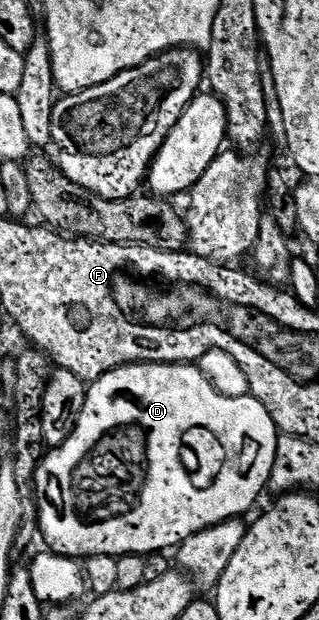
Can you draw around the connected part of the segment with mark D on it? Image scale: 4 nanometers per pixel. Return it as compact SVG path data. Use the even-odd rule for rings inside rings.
M136 362L127 364L109 370L104 376L100 376L96 381L89 383L86 391L86 403L84 404L84 412L80 412L80 420L76 420L76 428L72 432L72 436L68 436L68 440L64 440L64 444L57 448L51 449L45 455L45 458L39 464L38 470L35 472L33 480L33 495L38 504L38 529L40 531L40 538L47 542L45 544L51 551L60 554L64 557L73 558L77 560L85 560L96 556L97 554L113 554L121 556L123 554L157 554L159 552L169 551L171 548L177 548L184 540L188 540L188 536L192 536L196 532L200 532L209 526L223 522L228 518L242 518L254 506L254 501L262 494L262 489L265 491L270 484L270 473L272 472L272 464L276 460L276 448L278 447L278 440L280 431L278 425L272 420L272 416L268 416L268 408L264 408L264 404L260 404L260 400L251 398L249 394L244 396L224 396L217 390L215 386L206 379L206 374L201 368L194 364L171 364L169 362Z

